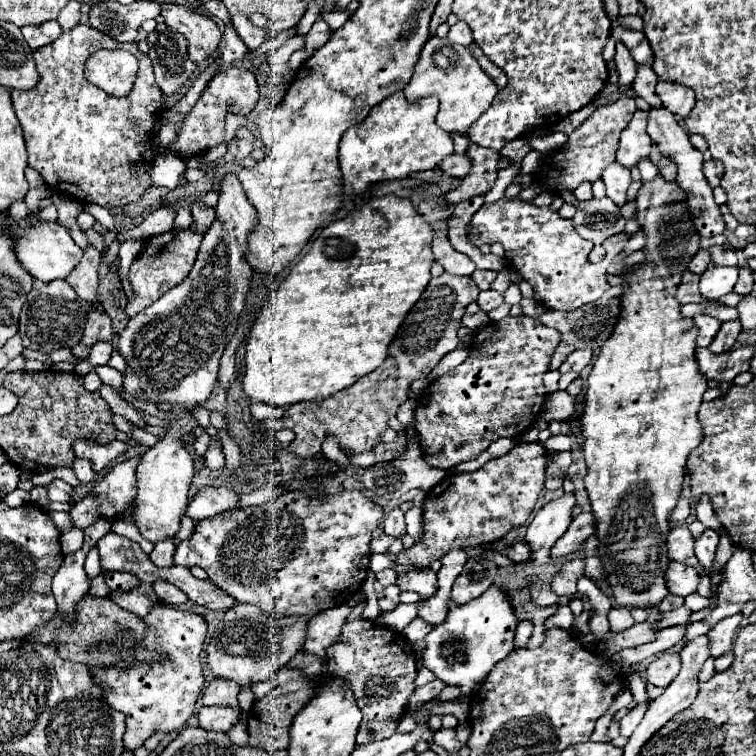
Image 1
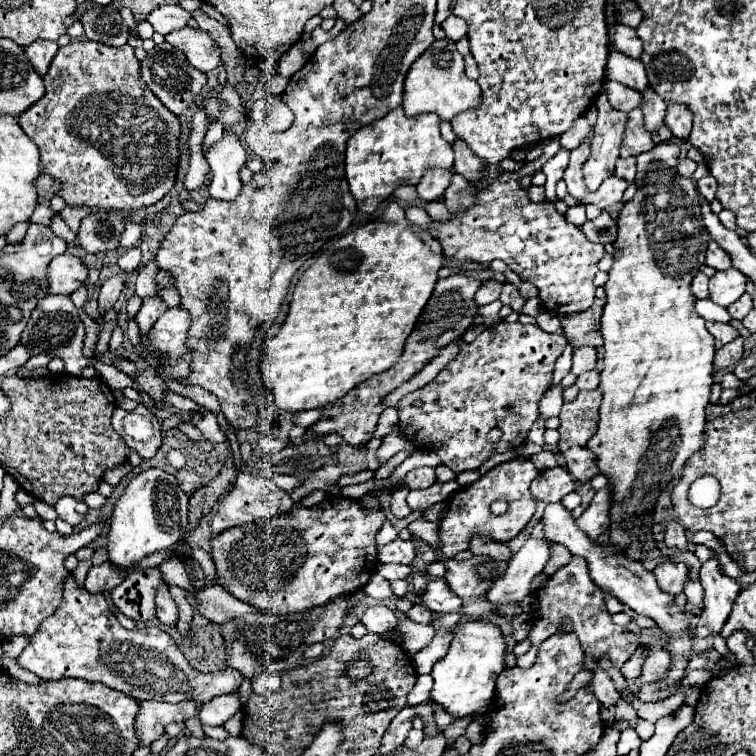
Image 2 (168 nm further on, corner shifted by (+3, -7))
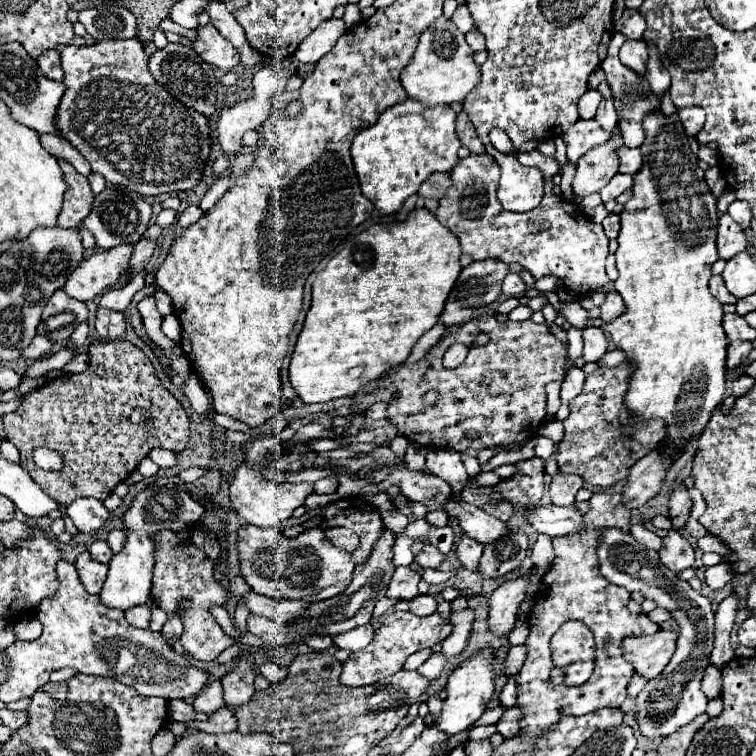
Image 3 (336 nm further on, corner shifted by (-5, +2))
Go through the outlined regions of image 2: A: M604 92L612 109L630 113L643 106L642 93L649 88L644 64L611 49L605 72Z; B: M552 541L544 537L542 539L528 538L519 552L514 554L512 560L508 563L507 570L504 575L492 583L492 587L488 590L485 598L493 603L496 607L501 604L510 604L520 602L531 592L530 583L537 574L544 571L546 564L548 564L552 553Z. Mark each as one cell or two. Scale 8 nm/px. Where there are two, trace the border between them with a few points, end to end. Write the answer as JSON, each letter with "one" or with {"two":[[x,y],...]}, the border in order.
{"A":{"two":[[606,80],[618,81],[641,93]]},"B":"one"}

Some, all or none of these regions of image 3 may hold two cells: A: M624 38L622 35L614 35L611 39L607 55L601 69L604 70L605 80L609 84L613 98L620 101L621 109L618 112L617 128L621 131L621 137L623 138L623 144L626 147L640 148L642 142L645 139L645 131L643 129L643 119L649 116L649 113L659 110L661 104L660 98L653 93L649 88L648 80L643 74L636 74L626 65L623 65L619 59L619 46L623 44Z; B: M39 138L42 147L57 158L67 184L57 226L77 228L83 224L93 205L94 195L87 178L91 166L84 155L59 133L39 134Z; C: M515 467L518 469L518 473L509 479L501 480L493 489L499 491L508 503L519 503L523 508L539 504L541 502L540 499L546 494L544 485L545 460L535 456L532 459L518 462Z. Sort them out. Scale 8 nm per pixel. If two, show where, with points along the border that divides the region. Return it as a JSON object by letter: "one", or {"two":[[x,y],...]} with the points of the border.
{"A":"one","B":{"two":[[57,158],[63,158],[77,171],[86,176]]},"C":"one"}

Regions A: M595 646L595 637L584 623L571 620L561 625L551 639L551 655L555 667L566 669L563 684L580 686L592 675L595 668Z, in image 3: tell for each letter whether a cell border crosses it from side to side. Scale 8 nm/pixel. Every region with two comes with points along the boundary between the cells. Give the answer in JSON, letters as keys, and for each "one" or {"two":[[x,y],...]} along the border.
{"A":"one"}

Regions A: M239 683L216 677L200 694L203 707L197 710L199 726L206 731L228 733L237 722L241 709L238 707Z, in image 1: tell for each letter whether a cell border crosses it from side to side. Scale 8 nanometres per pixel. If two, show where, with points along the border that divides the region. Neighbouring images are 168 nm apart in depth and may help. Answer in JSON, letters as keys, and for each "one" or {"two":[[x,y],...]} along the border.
{"A":{"two":[[204,706],[213,704],[237,706]]}}

